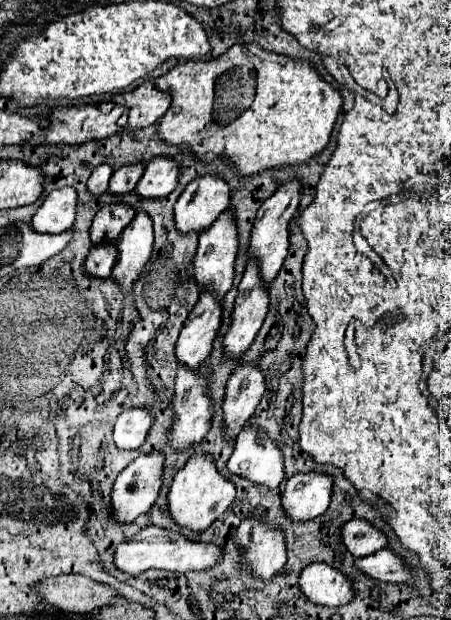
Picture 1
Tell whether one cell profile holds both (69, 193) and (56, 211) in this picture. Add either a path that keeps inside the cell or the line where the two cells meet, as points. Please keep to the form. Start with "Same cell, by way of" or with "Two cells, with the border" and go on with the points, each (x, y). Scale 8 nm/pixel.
Same cell, by way of (59, 202)

